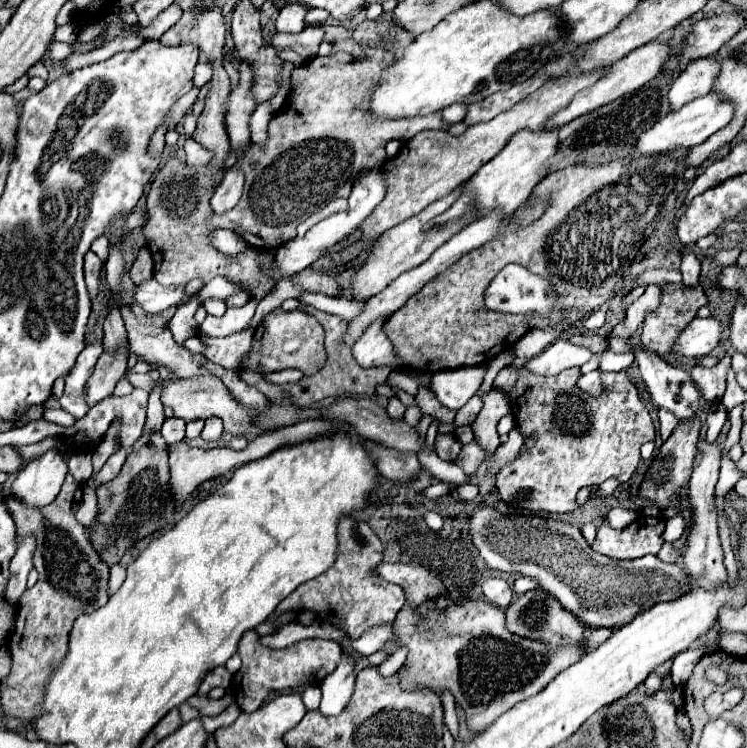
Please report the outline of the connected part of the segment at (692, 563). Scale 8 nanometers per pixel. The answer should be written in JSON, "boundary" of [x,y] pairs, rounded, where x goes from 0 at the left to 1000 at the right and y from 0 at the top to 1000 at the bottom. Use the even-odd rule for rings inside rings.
{"boundary":[[[940,587],[934,592],[934,603],[940,614],[929,624],[924,640],[924,662],[921,662],[929,680],[929,699],[924,705],[921,723],[913,737],[913,747],[916,747],[913,755],[921,763],[929,782],[948,787],[948,785],[959,785],[959,779],[972,779],[972,758],[967,753],[967,729],[961,721],[961,702],[959,702],[961,689],[959,689],[959,659],[956,659],[961,643],[961,627],[964,627],[964,595],[961,590],[948,592],[945,587]]]}

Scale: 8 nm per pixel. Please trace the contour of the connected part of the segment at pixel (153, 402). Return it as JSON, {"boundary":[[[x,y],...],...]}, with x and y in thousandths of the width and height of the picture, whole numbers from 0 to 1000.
{"boundary":[[[209,517],[201,525],[201,536],[198,536],[198,555],[195,555],[195,574],[198,576],[214,576],[217,566],[220,566],[220,541],[214,536],[214,517]]]}

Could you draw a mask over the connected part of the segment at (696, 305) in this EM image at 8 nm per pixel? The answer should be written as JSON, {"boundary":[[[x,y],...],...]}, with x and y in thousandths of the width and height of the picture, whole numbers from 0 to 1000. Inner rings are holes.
{"boundary":[[[905,378],[886,381],[886,402],[884,402],[881,413],[870,416],[865,421],[865,426],[859,429],[859,448],[857,448],[859,461],[870,469],[878,469],[884,477],[897,475],[897,464],[905,456],[905,451],[910,448],[910,443],[932,424],[934,413],[942,410],[945,405],[948,405],[948,400],[942,394],[940,381],[932,381],[932,384],[916,384],[913,378],[910,381],[905,381]]]}

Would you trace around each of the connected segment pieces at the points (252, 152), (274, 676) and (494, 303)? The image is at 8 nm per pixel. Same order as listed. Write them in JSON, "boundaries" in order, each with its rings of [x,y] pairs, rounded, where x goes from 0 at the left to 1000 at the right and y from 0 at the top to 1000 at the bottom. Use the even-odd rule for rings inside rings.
{"boundaries":[[[[490,63],[479,76],[469,76],[458,82],[452,74],[442,76],[420,76],[404,84],[404,90],[391,95],[391,122],[380,135],[378,146],[367,151],[359,167],[359,186],[353,194],[335,194],[324,213],[316,218],[327,229],[327,255],[319,274],[300,287],[284,285],[276,298],[284,306],[308,306],[316,309],[327,322],[345,333],[369,333],[386,320],[396,317],[396,303],[415,290],[423,277],[434,277],[444,266],[466,263],[471,255],[474,242],[485,226],[506,226],[514,218],[514,194],[525,186],[546,189],[557,178],[570,172],[600,172],[592,162],[589,151],[576,151],[568,156],[549,156],[549,159],[503,159],[493,151],[495,130],[506,114],[509,95],[527,82],[527,71],[517,66],[498,66]]],[[[343,844],[327,846],[327,854],[321,854],[319,873],[324,878],[324,892],[311,905],[308,921],[319,945],[329,953],[337,953],[340,948],[345,948],[361,924],[375,924],[375,921],[431,910],[436,902],[442,902],[452,892],[458,881],[455,862],[442,854],[407,854],[383,868],[359,868],[348,862]]],[[[677,354],[651,386],[651,410],[677,418],[734,418],[747,402],[734,376],[699,354]]]]}

